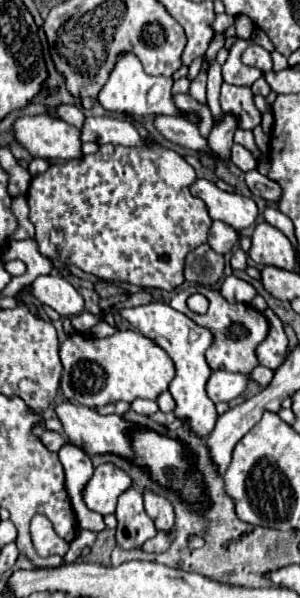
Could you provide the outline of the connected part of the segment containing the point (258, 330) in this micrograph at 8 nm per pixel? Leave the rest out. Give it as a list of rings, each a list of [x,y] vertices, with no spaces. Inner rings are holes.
[[[192,284],[192,286],[180,290],[170,300],[170,306],[174,310],[186,314],[198,326],[208,328],[212,332],[212,346],[206,350],[206,362],[208,362],[208,366],[212,370],[228,370],[228,372],[238,372],[238,374],[244,374],[244,376],[252,374],[252,370],[258,366],[258,358],[256,358],[254,350],[268,334],[268,322],[258,310],[254,310],[254,308],[250,308],[246,304],[230,304],[230,302],[226,302],[222,298],[222,294],[216,288],[200,286],[200,284]],[[194,292],[200,292],[210,300],[210,308],[208,308],[206,314],[196,314],[186,306],[186,298],[190,294],[194,294]]]

